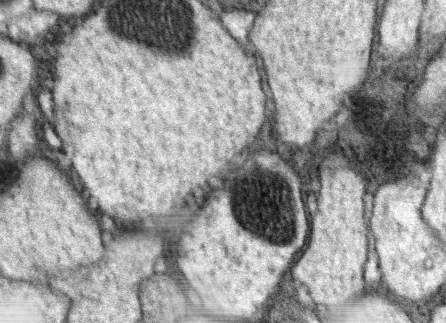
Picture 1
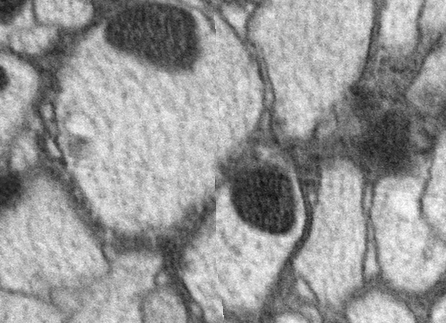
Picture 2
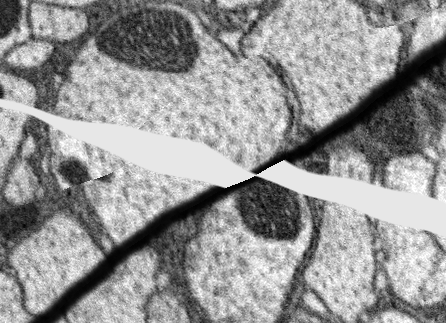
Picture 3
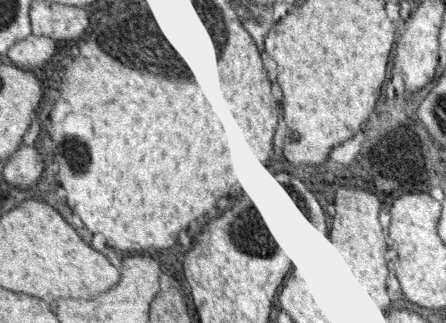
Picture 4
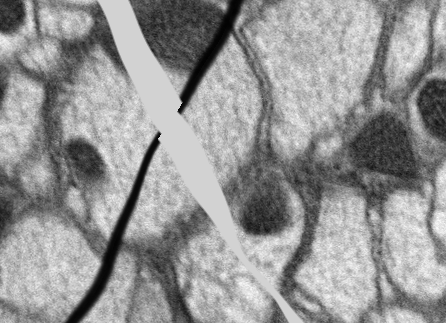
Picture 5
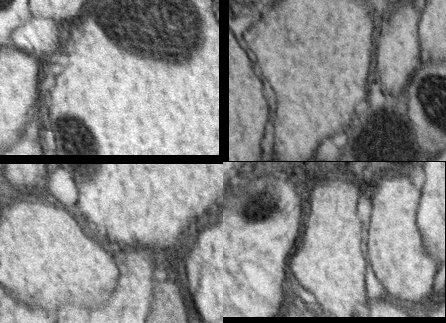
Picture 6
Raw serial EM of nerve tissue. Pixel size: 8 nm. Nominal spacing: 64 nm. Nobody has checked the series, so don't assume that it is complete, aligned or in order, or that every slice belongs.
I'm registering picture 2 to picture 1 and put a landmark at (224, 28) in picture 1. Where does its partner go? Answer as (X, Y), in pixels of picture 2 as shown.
(223, 18)

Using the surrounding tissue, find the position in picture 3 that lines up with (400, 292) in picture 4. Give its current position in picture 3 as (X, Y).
(389, 297)

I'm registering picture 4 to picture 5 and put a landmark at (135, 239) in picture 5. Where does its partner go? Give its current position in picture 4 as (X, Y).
(152, 252)

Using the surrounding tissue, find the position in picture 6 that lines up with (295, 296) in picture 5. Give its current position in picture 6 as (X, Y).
(293, 284)

